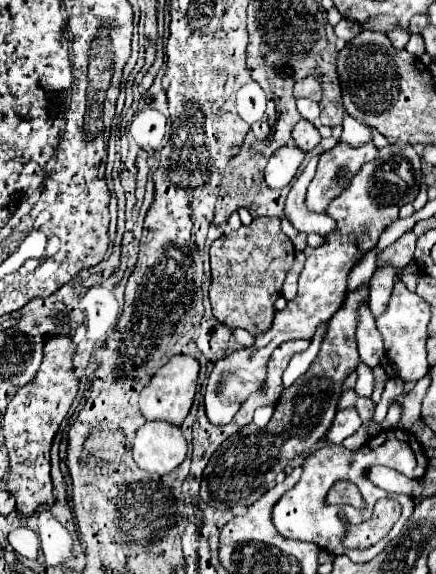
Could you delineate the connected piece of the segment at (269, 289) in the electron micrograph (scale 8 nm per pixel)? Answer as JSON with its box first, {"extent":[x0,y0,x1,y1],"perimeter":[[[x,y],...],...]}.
{"extent":[209,217,295,335],"perimeter":[[[255,217],[251,225],[241,225],[237,231],[231,231],[219,239],[213,241],[211,249],[211,285],[209,285],[209,299],[213,307],[213,315],[217,321],[225,323],[227,327],[243,327],[251,335],[265,333],[273,325],[273,317],[277,313],[275,301],[279,297],[281,283],[285,279],[285,273],[293,265],[295,247],[291,239],[281,231],[277,217]]]}

